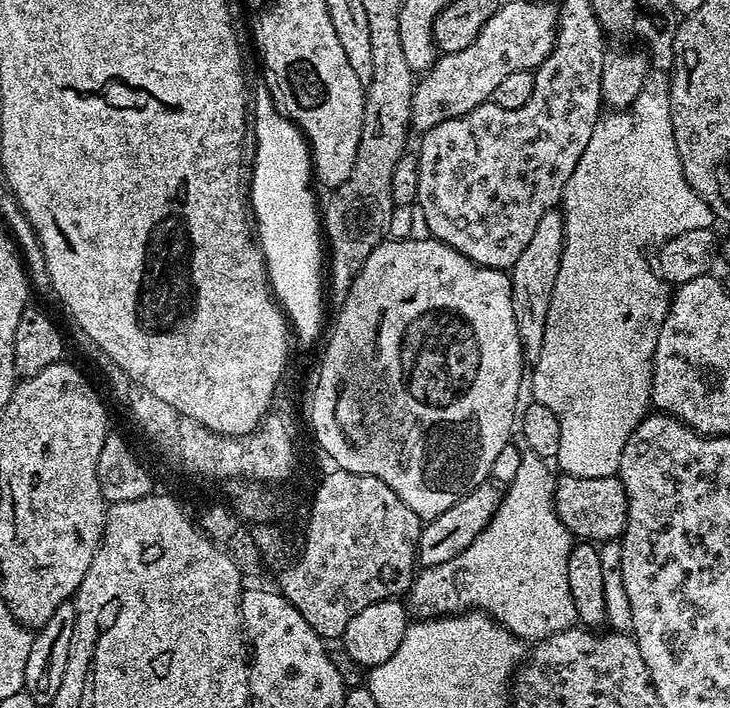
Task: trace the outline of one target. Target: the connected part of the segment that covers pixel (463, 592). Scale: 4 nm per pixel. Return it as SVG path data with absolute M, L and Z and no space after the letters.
M521 455L516 477L507 485L500 506L486 530L482 530L482 534L478 534L478 538L474 538L474 542L470 542L459 557L450 558L447 565L419 569L406 596L406 604L413 617L435 618L475 610L491 616L521 642L539 642L547 636L577 627L574 598L567 585L566 538L574 537L558 518L552 501L557 477L552 476L553 469L548 469L544 464L547 463L541 457Z

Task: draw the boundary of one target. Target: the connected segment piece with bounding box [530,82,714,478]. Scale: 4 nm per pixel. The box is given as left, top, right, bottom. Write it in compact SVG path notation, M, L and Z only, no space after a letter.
M649 82L638 94L630 110L612 110L601 115L594 126L594 134L590 134L590 142L586 142L586 150L582 150L582 158L578 158L578 166L574 166L574 174L564 187L562 197L562 211L564 213L564 249L562 262L558 266L558 278L554 282L554 290L550 298L550 310L544 327L542 350L534 358L536 369L531 369L532 397L535 403L546 406L552 411L554 418L558 418L558 454L554 457L554 464L565 476L578 478L606 478L619 473L622 462L622 450L626 447L626 438L634 434L634 430L650 412L652 399L652 355L656 349L656 335L660 333L660 323L666 318L670 303L670 288L659 276L654 274L649 257L644 256L644 248L651 249L659 246L665 240L674 238L678 234L686 234L686 230L712 228L713 205L707 204L686 182L682 162L678 158L678 146L674 142L674 130L670 118L668 105L668 91L661 84Z

